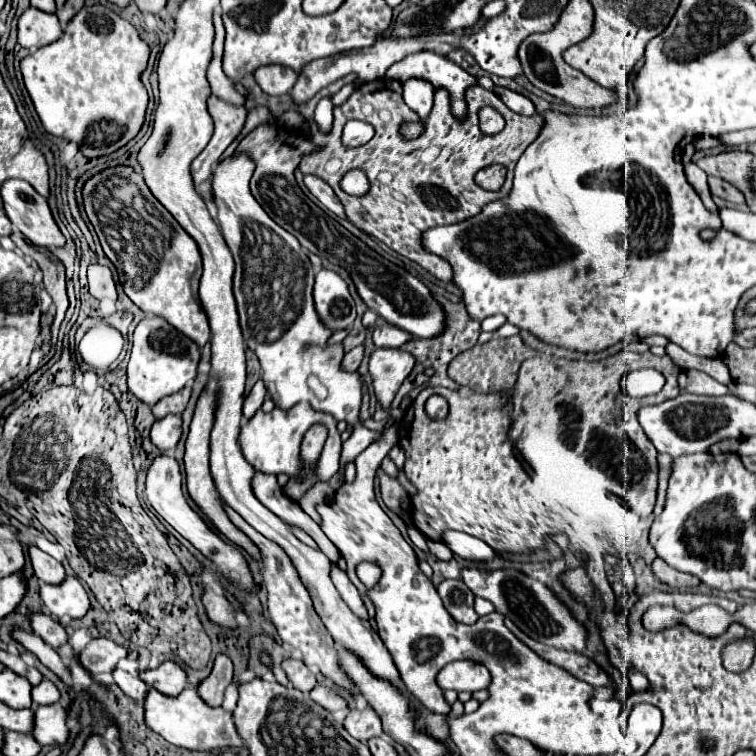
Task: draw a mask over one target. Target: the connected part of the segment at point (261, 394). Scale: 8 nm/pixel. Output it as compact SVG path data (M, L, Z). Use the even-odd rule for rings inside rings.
M259 380L259 382L253 386L253 390L249 392L249 396L245 398L245 404L243 404L243 418L251 418L251 416L261 408L261 404L263 404L263 400L265 400L265 394L267 394L265 384Z

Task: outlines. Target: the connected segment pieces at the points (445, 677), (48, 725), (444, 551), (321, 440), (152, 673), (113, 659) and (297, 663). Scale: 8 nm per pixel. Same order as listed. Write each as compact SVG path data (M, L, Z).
M469 660L451 662L437 674L437 684L441 690L455 690L455 692L483 690L489 686L489 670Z
M61 704L39 706L35 712L35 740L41 746L61 746L69 738L67 710Z
M427 540L427 546L429 546L429 552L431 552L433 556L437 556L439 560L451 560L451 558L453 558L453 552L451 552L443 542Z
M321 424L313 426L313 428L305 434L303 446L301 446L301 456L303 456L305 462L313 464L313 462L317 460L317 456L319 456L319 452L321 452L321 448L323 448L327 436L328 430L325 426L321 426Z
M167 660L163 662L159 668L155 670L145 670L139 674L139 678L147 684L147 686L153 686L155 690L159 690L161 694L167 694L167 696L175 696L177 692L185 690L187 686L187 680L185 680L185 672L179 664Z
M95 638L91 640L79 654L81 664L93 674L111 674L117 668L117 662L127 656L127 648L115 644L107 638Z
M285 660L283 662L283 670L291 682L293 688L301 690L301 692L311 692L315 686L315 674L301 662L301 660Z

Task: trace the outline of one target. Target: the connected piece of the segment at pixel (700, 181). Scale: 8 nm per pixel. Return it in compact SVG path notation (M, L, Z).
M689 162L689 164L685 164L685 176L687 176L689 184L699 192L699 196L701 196L705 208L707 208L709 212L717 214L719 210L717 210L717 206L715 206L715 202L713 202L713 198L711 198L709 186L707 186L707 174L705 174L697 164Z

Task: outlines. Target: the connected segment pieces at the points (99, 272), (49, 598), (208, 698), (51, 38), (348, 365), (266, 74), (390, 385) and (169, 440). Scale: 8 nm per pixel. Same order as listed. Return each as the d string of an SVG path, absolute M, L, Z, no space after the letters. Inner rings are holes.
M91 264L87 270L87 278L89 278L89 292L95 298L109 298L109 300L117 300L117 290L115 290L115 280L113 274L107 266L101 264Z
M67 576L65 582L57 586L41 584L41 600L45 608L53 616L71 616L71 618L81 618L89 610L89 598L81 582L73 576Z
M217 654L215 666L211 674L199 684L199 696L209 704L209 706L221 706L223 702L223 692L233 680L233 664L231 658L225 654Z
M33 6L21 14L17 30L19 44L27 50L37 50L45 44L51 44L63 34L57 14L45 14L43 10L37 10Z
M357 346L357 348L353 348L351 352L347 352L347 354L343 356L341 368L343 368L345 372L355 372L355 370L359 368L361 358L363 358L363 346Z
M259 66L253 72L255 82L261 86L261 90L269 96L283 96L287 94L293 84L297 82L297 72L289 70L287 66Z
M377 348L369 358L369 374L375 382L375 396L379 404L389 410L391 402L409 376L415 358L399 348Z
M169 414L161 420L157 420L151 428L151 440L161 452L173 450L177 446L179 438L181 438L181 416L177 416L177 414Z

